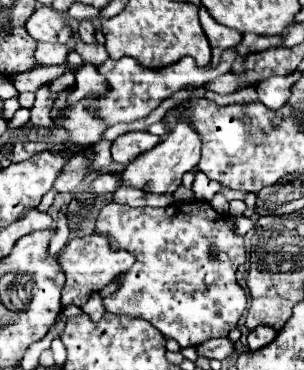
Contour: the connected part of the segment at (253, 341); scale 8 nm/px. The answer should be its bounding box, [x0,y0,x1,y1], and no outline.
[248,326,276,350]

